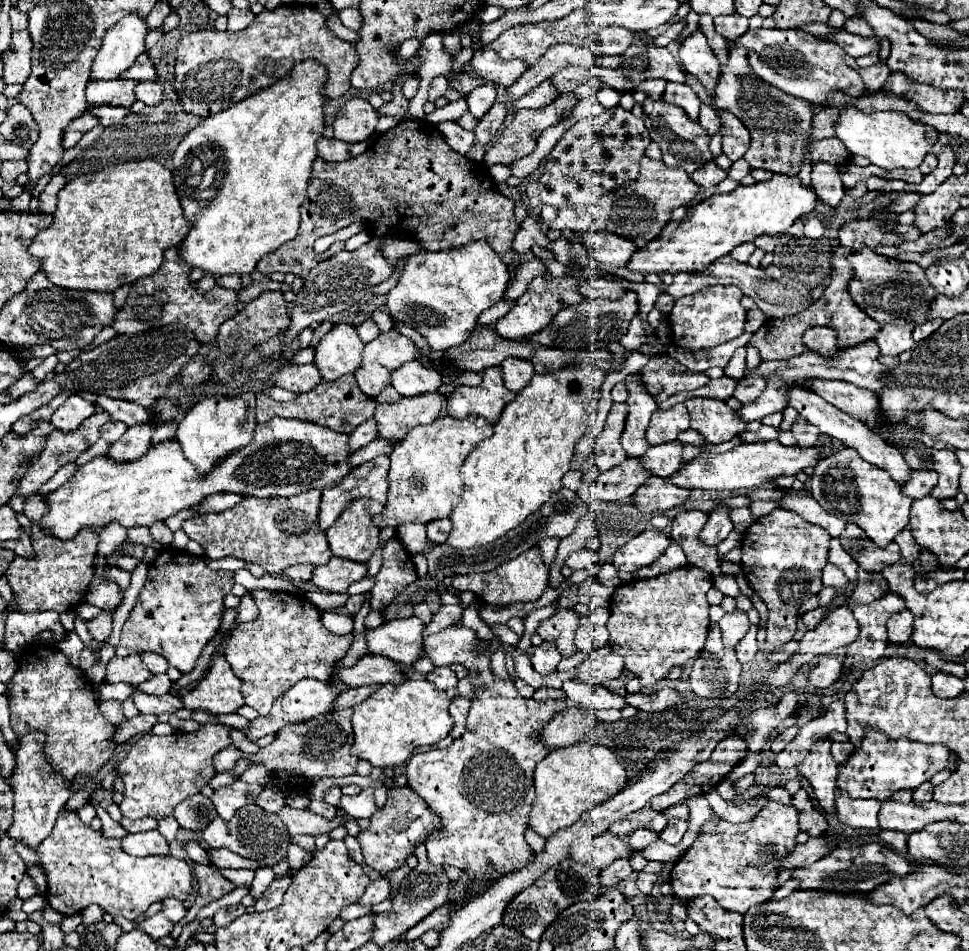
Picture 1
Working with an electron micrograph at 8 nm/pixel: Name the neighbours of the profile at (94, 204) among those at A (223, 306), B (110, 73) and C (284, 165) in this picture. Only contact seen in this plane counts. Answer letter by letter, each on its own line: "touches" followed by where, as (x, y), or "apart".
A: touches (158, 267)
B: apart
C: touches (181, 207)

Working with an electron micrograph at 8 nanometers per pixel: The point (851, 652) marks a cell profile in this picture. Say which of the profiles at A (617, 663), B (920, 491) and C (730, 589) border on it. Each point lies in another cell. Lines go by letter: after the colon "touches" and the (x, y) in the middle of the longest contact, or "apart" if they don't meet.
A: apart
B: apart
C: apart

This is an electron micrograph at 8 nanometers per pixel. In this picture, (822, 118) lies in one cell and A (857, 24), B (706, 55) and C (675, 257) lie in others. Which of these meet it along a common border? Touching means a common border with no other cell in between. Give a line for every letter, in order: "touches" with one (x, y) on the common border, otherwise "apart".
A: apart
B: apart
C: apart

